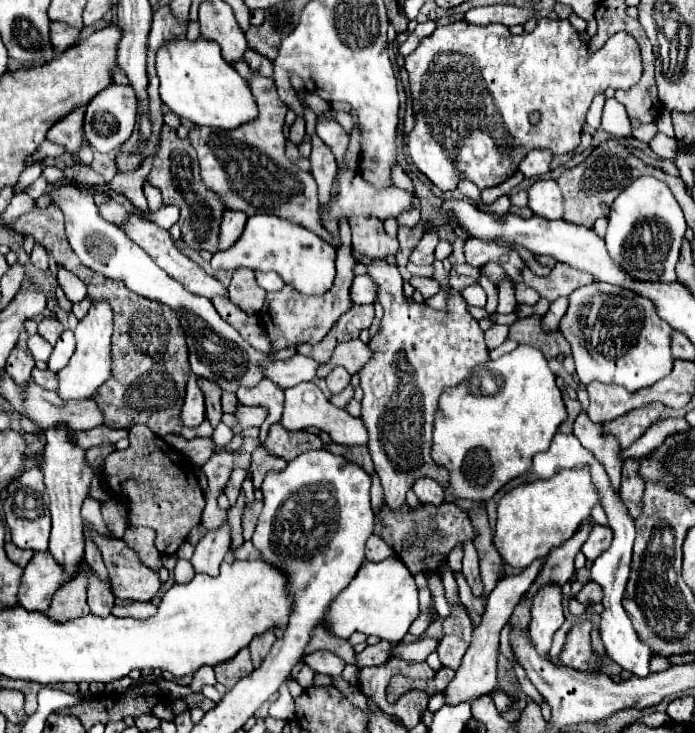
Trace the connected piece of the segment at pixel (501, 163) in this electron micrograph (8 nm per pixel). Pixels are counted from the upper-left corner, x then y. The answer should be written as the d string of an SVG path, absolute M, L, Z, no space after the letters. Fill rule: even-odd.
M540 19L536 29L532 33L522 33L522 35L512 35L508 31L508 27L494 23L494 25L472 25L468 21L454 21L448 23L444 27L436 27L436 31L426 37L418 49L406 57L406 71L410 75L410 91L412 91L412 101L414 101L414 117L416 117L416 127L414 131L408 135L408 153L412 163L442 191L450 191L456 189L460 179L468 179L472 183L478 185L478 189L486 189L486 187L494 187L500 185L502 181L506 181L508 177L512 177L516 173L518 163L522 161L522 157L532 151L532 149L548 149L554 155L562 155L562 153L572 153L578 145L580 145L580 131L586 123L586 113L590 109L592 99L598 93L604 93L608 87L612 89L630 89L632 85L636 85L642 77L642 59L640 59L640 49L636 39L630 33L614 33L602 49L598 49L596 53L588 51L588 43L584 43L578 35L578 31L570 25L568 19ZM532 113L540 113L540 119L536 125L530 123L530 115Z

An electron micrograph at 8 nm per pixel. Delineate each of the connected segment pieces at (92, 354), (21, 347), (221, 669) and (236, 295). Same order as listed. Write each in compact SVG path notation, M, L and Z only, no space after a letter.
M96 301L88 315L80 319L76 327L76 351L68 365L58 371L60 387L58 395L62 399L90 399L98 387L110 377L112 355L110 355L110 337L112 337L112 307L108 301Z
M20 329L20 337L18 337L18 343L16 347L12 349L8 361L6 361L6 373L16 381L16 383L26 383L30 381L30 371L34 369L34 359L32 359L32 353L28 351L28 333L26 329Z
M242 649L230 661L224 661L224 663L216 665L214 671L216 671L216 681L222 683L226 689L232 689L242 677L252 673L252 659L250 659L248 649Z
M236 269L230 281L230 301L238 305L244 313L256 315L264 305L266 291L260 289L256 277L250 269Z

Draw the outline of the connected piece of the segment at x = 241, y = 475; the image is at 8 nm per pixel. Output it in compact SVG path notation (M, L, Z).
M234 469L234 471L232 471L230 481L228 481L226 489L224 489L224 493L226 493L226 497L228 497L230 505L234 505L234 503L236 503L236 499L238 499L238 493L240 493L240 489L242 489L244 479L246 479L246 471L244 471L244 469Z

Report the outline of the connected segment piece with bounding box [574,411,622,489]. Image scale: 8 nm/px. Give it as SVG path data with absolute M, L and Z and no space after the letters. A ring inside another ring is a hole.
M582 411L574 421L574 435L606 467L606 473L608 473L612 485L618 489L618 485L620 485L620 469L622 469L620 447L618 447L616 439L610 437L610 435L604 435L600 427L602 425L592 423L588 419L586 411Z

